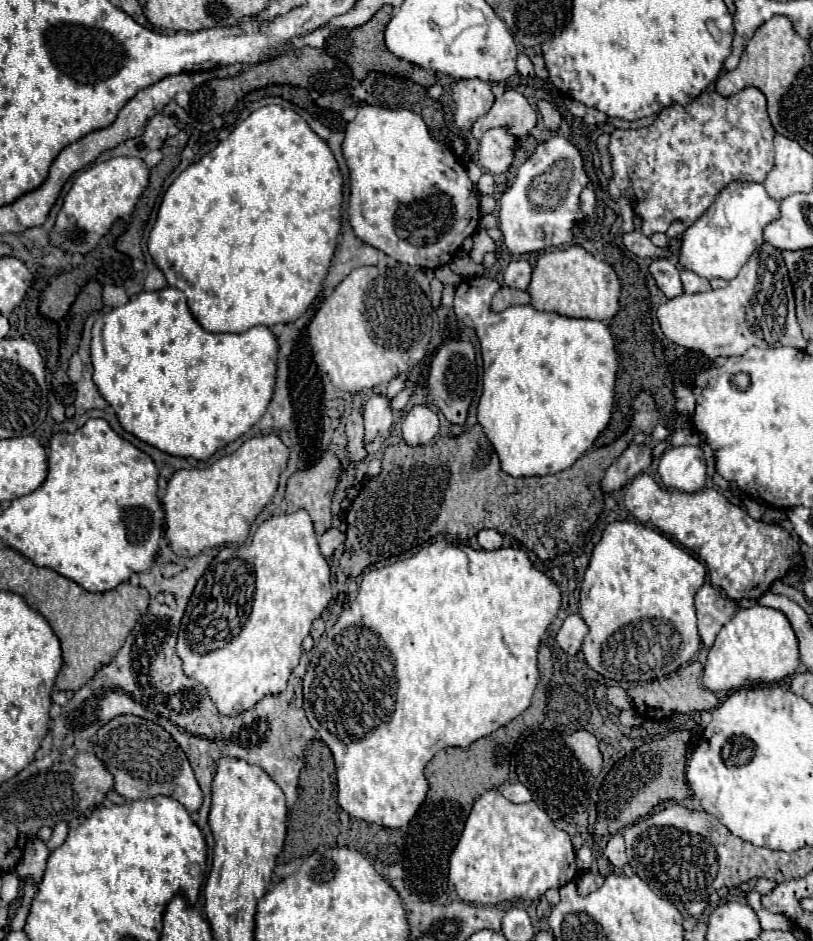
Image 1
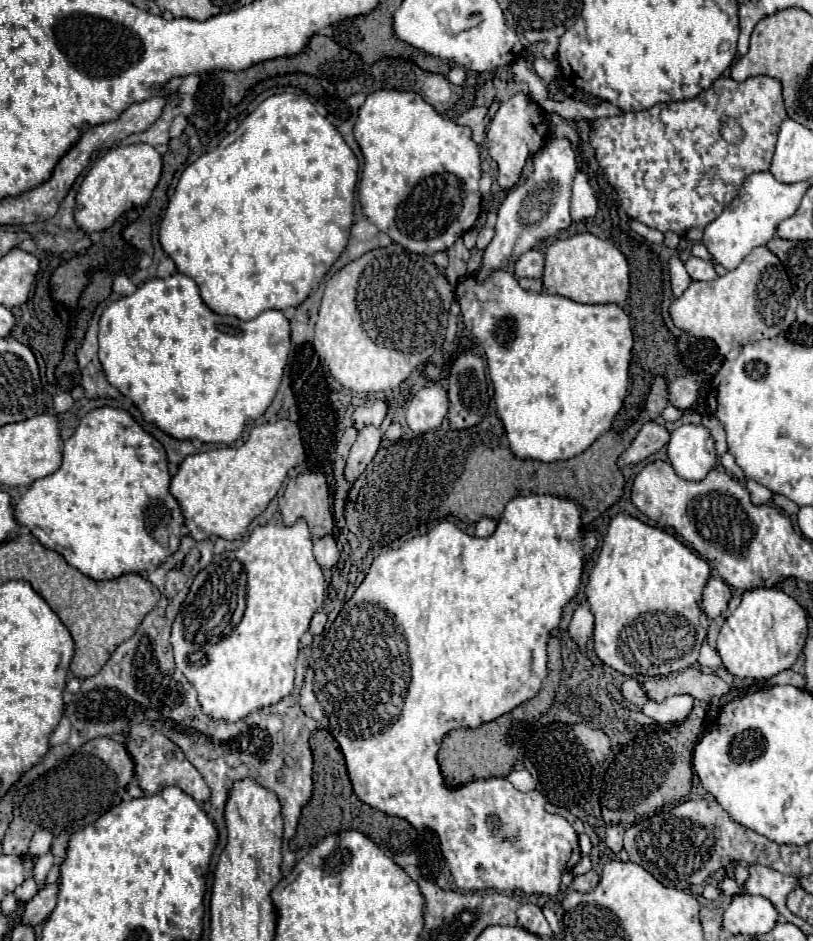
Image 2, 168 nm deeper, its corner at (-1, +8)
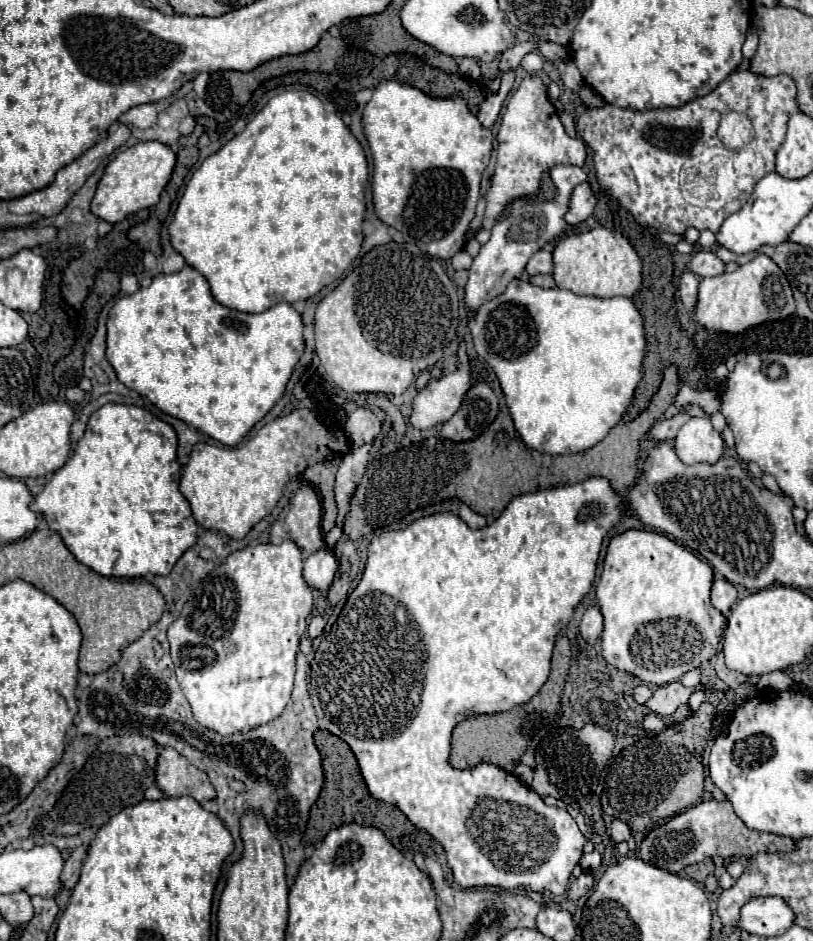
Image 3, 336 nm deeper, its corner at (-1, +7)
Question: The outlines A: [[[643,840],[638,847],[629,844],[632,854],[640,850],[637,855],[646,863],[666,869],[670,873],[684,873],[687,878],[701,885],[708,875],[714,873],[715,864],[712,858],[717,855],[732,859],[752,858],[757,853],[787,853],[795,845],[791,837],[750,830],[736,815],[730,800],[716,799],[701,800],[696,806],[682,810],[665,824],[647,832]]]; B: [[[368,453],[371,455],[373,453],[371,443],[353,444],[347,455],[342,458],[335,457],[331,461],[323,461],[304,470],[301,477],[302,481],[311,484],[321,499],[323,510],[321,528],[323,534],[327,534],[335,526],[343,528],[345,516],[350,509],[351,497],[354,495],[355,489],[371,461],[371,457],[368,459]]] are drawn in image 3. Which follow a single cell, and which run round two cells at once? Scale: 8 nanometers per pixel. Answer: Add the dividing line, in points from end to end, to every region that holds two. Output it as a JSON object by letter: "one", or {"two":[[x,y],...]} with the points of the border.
{"A":{"two":[[711,858],[707,857],[687,865],[682,870],[683,872]]},"B":{"two":[[341,458],[333,483],[334,504],[336,508],[335,525]]}}

